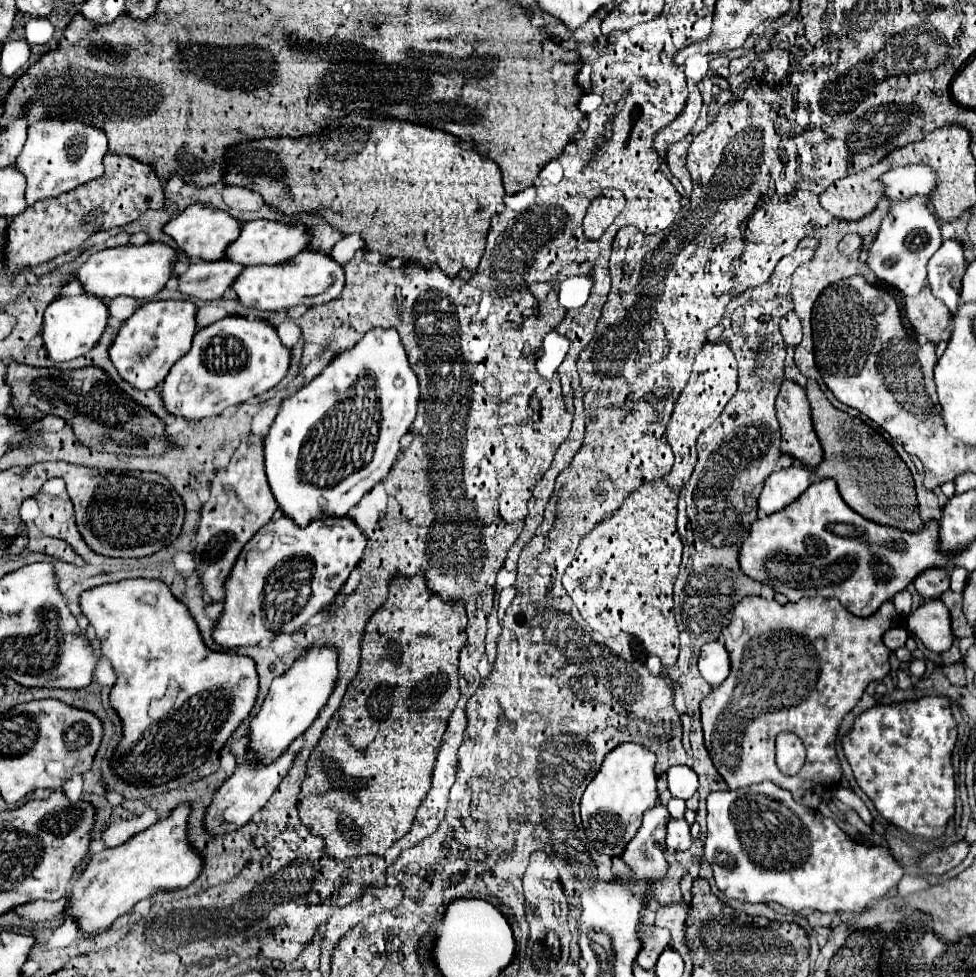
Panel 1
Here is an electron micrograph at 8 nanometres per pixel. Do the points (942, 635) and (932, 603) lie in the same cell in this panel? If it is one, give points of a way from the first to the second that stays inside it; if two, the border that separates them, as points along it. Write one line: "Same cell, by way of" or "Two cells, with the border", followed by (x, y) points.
Same cell, by way of (943, 622)

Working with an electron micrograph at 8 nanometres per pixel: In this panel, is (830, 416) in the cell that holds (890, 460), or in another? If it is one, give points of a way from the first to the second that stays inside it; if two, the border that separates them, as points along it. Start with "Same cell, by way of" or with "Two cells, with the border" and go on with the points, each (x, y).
Same cell, by way of (865, 453)

